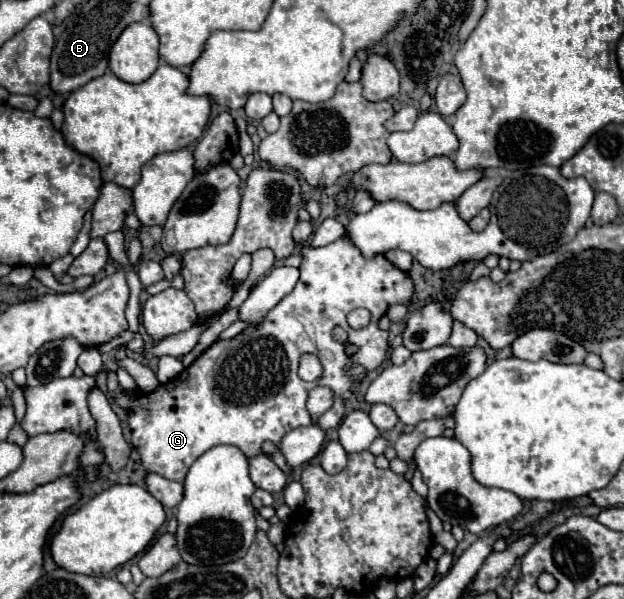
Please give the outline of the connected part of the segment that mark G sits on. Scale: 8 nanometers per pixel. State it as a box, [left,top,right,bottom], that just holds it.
[108,236,414,482]

